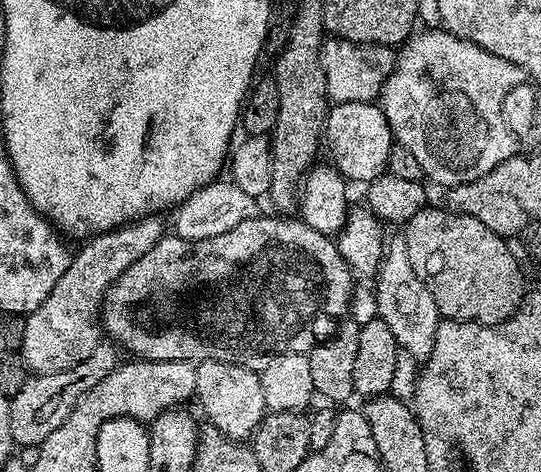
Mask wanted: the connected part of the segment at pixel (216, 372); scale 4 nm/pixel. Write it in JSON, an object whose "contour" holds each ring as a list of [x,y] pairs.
{"contour":[[[201,361],[196,365],[195,400],[204,408],[207,424],[218,427],[222,435],[241,443],[247,442],[269,412],[263,395],[261,374],[254,369],[238,367],[234,363]]]}

